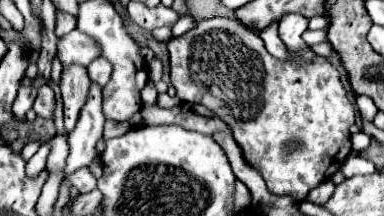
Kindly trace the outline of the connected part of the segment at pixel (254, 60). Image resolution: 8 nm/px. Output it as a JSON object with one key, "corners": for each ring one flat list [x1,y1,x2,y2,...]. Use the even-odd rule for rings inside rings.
{"corners":[[233,16,201,20,199,26,187,34,171,38,167,50,171,84,177,90,177,98,203,104,229,124,235,142,247,156,249,164,259,170,271,194,291,194,295,200,305,200,305,196,323,180,331,178,349,156,349,126,355,122,355,106,347,98,339,72,329,60,317,56,313,62,305,62,295,54,291,54,291,60,277,60,265,50,259,34],[293,142,297,148,291,148]]}

